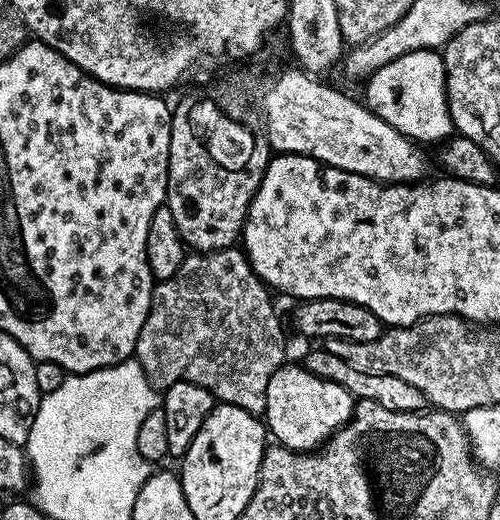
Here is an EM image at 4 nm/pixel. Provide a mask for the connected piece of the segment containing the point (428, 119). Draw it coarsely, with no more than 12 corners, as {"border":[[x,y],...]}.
{"border":[[406,53],[363,98],[420,145],[453,134],[444,56]]}

